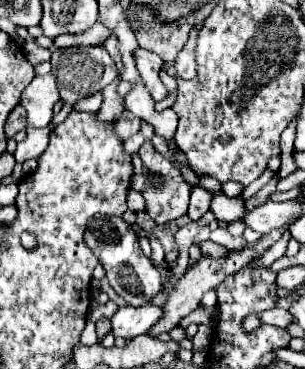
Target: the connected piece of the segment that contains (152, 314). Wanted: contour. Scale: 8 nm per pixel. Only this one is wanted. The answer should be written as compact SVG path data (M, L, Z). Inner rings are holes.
M151 302L145 306L123 306L111 316L111 332L117 338L131 340L139 334L147 334L153 324L159 322L159 316L163 316L163 306Z

